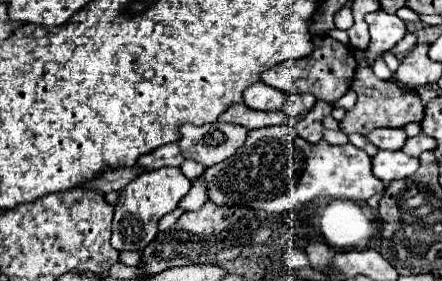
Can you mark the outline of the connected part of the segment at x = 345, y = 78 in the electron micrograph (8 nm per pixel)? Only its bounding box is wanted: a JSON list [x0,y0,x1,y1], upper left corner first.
[261,36,357,102]

